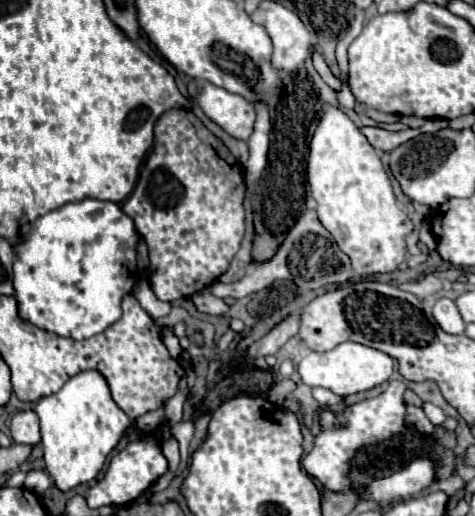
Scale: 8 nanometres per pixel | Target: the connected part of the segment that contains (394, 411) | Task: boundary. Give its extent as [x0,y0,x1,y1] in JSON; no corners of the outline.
[302,380,408,494]

